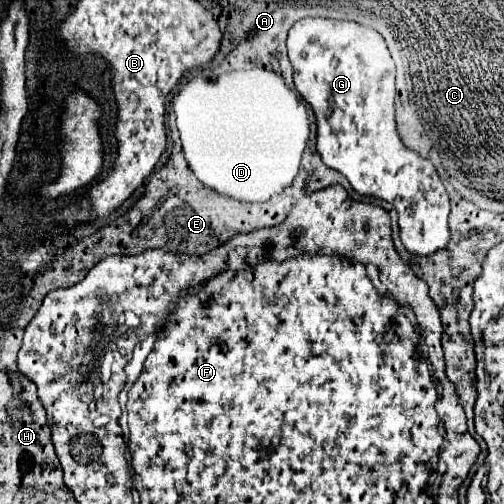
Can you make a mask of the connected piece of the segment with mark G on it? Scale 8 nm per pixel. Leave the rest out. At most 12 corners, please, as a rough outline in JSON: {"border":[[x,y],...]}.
{"border":[[304,18],[294,86],[322,162],[396,206],[418,256],[450,200],[394,120],[394,60],[366,26]]}

